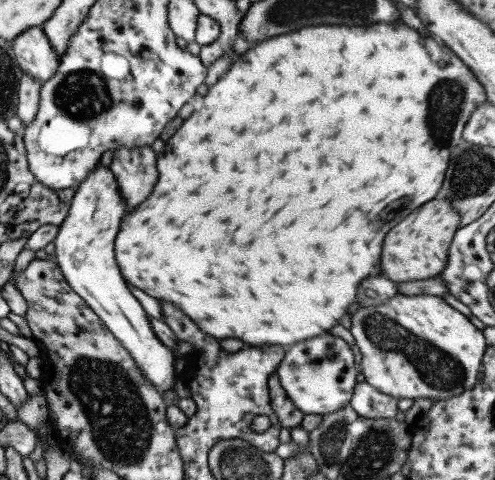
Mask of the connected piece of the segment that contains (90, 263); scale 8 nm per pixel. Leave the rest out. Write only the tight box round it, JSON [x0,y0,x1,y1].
[53,165,179,397]

